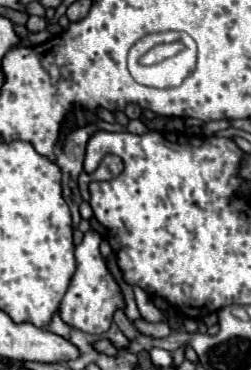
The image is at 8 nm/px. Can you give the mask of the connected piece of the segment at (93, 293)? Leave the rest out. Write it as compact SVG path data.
M89 231L89 233L85 233L83 241L75 247L77 271L59 305L59 315L69 327L91 333L91 335L101 335L101 333L109 331L115 311L125 309L125 299L123 299L121 287L113 279L111 271L107 269L107 261L99 253L99 243L101 243L101 235L97 231Z

